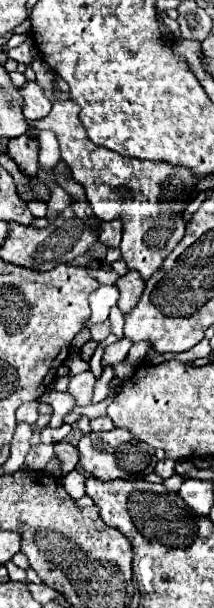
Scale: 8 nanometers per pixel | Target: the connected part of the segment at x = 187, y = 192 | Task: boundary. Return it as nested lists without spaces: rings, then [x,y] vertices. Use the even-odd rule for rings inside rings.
[[[72,100],[54,102],[48,116],[40,120],[26,120],[38,130],[50,130],[56,134],[62,160],[70,166],[72,176],[86,190],[86,198],[96,212],[98,218],[122,218],[124,234],[120,242],[122,260],[130,270],[140,272],[144,280],[148,280],[164,262],[164,258],[174,250],[174,246],[182,240],[186,224],[182,222],[182,212],[186,210],[186,202],[196,196],[194,184],[198,178],[186,168],[174,168],[166,162],[148,162],[138,158],[124,158],[108,148],[100,148],[90,142],[84,126],[78,120],[80,106]],[[118,186],[132,188],[128,198],[120,198],[114,190]]]

